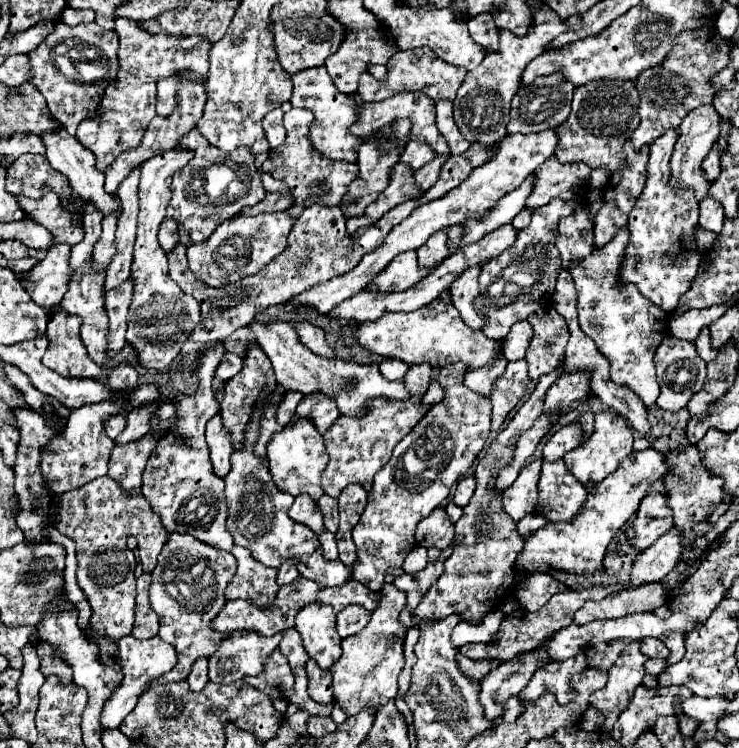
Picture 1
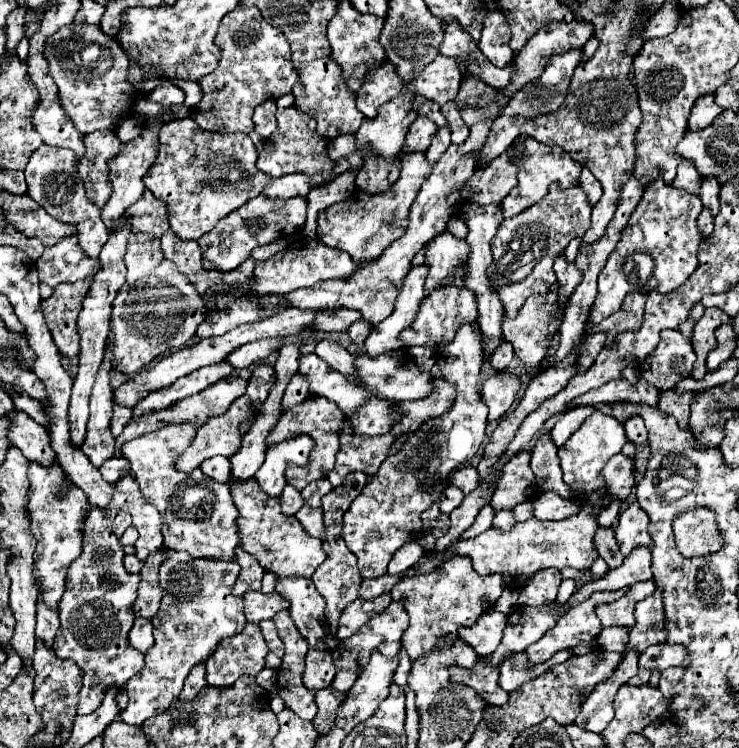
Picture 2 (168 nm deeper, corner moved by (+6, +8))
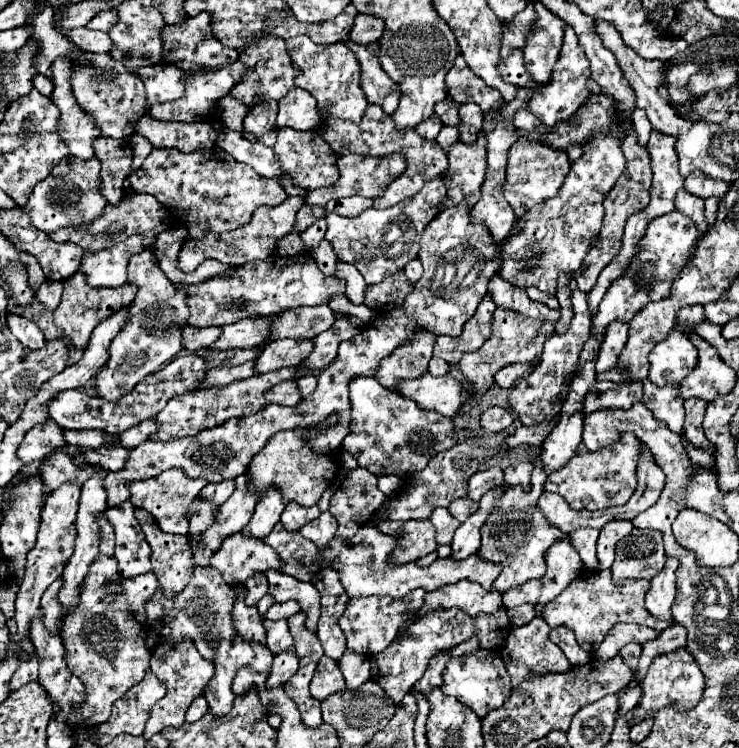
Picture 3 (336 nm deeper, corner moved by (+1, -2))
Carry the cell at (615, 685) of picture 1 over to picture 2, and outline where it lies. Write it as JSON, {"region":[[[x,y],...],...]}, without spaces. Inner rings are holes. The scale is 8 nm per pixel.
{"region":[[[655,589],[655,593],[651,597],[637,603],[635,619],[637,619],[637,625],[629,629],[627,649],[641,651],[641,649],[647,649],[653,643],[667,639],[661,589]]]}

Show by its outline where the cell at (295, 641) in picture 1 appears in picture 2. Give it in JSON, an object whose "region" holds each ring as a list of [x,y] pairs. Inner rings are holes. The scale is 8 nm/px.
{"region":[[[281,611],[273,617],[279,635],[285,643],[285,657],[279,667],[279,679],[277,679],[277,693],[285,701],[285,707],[291,709],[301,719],[315,719],[317,705],[315,705],[315,693],[309,691],[301,683],[301,675],[305,669],[305,653],[309,649],[307,641],[301,637],[297,627],[293,625],[287,611]]]}

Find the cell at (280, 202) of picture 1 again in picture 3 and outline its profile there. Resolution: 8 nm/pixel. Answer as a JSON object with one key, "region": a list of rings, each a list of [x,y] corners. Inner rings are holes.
{"region":[[[394,153],[388,155],[386,159],[370,159],[364,155],[344,155],[338,159],[338,169],[340,169],[340,179],[330,185],[330,187],[320,187],[314,191],[308,191],[304,195],[304,203],[306,205],[320,205],[324,207],[330,199],[340,199],[340,197],[352,197],[352,195],[362,195],[362,197],[374,197],[378,195],[378,191],[382,191],[382,187],[386,187],[386,183],[390,183],[390,179],[398,177],[404,171],[406,159],[402,153]]]}

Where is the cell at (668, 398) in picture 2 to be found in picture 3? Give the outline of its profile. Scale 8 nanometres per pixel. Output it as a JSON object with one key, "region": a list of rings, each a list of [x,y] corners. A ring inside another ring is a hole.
{"region":[[[650,379],[644,381],[646,399],[644,405],[654,413],[654,417],[666,423],[674,433],[682,433],[684,423],[684,399],[678,393],[678,387],[654,387]]]}

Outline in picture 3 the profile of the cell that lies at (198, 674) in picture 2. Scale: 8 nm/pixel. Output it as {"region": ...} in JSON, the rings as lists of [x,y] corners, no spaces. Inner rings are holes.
{"region":[[[200,695],[200,697],[196,697],[196,699],[192,701],[190,709],[186,711],[186,721],[188,721],[188,723],[192,723],[192,721],[196,721],[198,717],[202,717],[206,711],[208,711],[206,697],[204,697],[204,695]]]}

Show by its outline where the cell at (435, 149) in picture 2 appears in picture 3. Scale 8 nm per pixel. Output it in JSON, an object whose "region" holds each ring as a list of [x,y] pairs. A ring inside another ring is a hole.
{"region":[[[442,127],[442,131],[436,137],[436,143],[448,153],[448,149],[458,141],[458,129],[456,127]]]}

